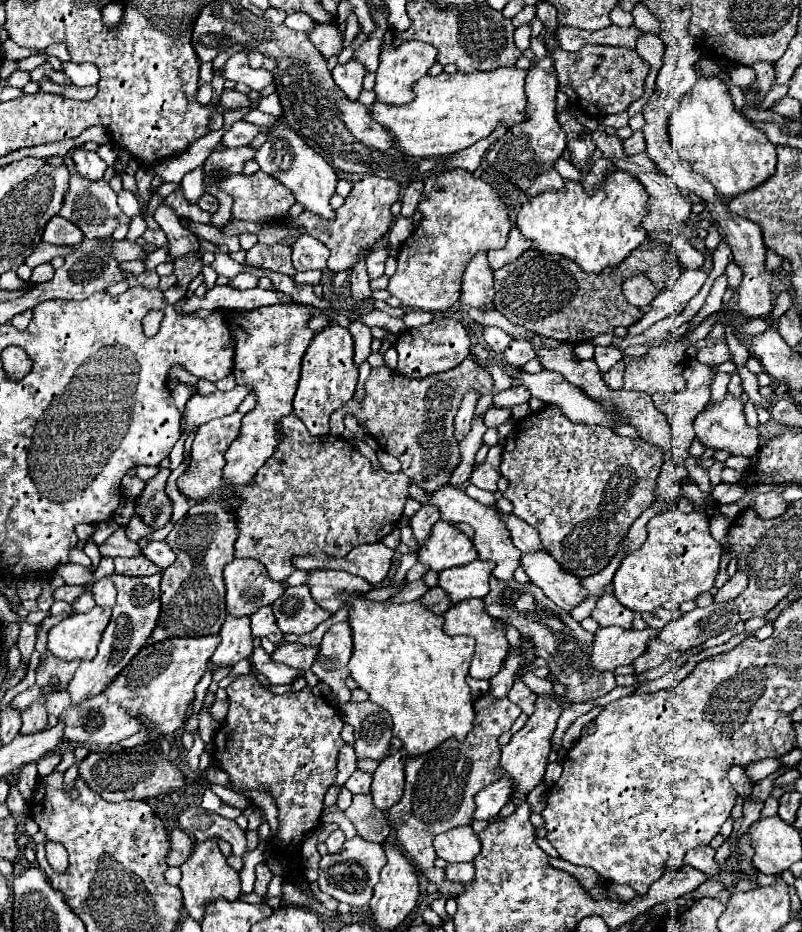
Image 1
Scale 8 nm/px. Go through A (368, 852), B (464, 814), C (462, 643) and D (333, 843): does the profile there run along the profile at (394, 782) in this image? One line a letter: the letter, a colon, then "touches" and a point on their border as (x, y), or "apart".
A: apart
B: touches (403, 786)
C: touches (404, 751)
D: apart

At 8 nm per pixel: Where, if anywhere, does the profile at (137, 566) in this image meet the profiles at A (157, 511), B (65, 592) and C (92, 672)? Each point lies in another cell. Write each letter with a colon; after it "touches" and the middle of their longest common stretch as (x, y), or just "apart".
A: apart
B: apart
C: touches (136, 576)

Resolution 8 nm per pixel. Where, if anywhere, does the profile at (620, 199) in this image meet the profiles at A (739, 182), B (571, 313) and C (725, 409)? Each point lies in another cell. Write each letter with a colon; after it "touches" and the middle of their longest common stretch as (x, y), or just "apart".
A: apart
B: touches (580, 266)
C: apart

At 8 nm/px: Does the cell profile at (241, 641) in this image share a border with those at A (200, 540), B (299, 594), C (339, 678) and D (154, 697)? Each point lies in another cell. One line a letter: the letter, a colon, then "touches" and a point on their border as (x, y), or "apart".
A: touches (222, 623)
B: apart
C: apart
D: touches (216, 647)

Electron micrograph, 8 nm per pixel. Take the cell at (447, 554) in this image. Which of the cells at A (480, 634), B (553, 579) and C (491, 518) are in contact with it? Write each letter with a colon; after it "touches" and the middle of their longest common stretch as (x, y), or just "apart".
A: apart
B: apart
C: touches (476, 549)

